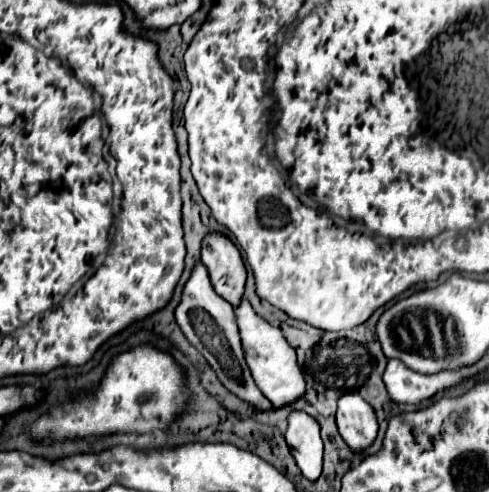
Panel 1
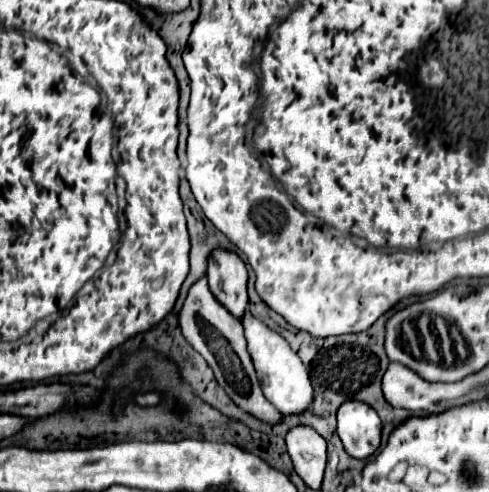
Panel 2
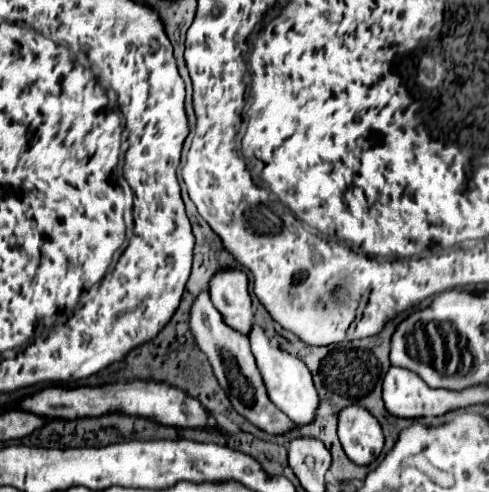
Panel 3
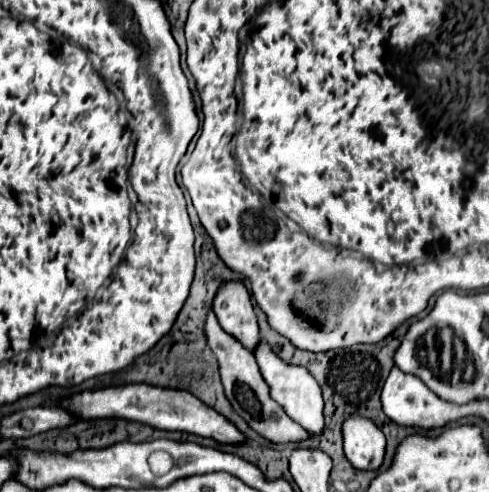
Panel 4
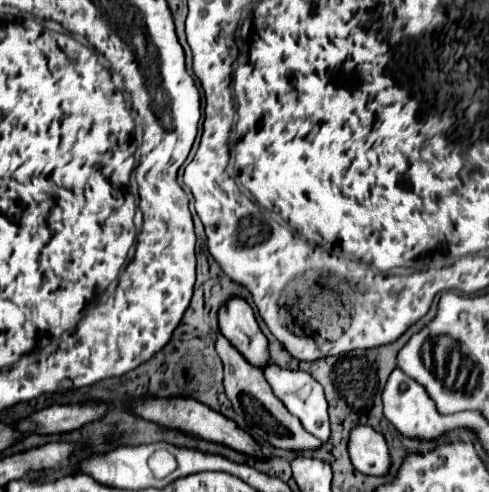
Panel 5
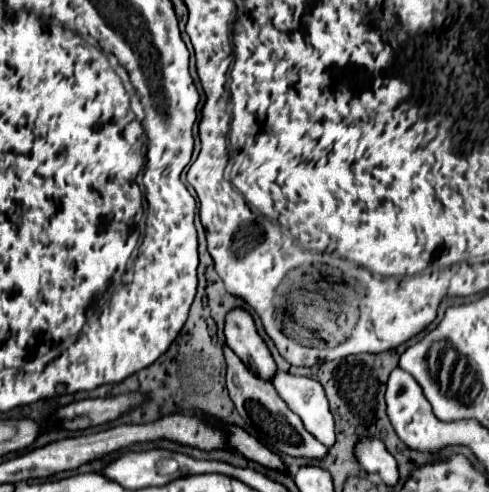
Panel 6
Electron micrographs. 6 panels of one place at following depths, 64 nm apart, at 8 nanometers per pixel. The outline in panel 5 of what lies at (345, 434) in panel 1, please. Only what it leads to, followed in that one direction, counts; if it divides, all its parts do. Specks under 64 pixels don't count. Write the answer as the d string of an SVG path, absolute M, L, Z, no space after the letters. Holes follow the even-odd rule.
M356 426L350 432L348 452L352 464L362 474L386 476L390 472L390 454L388 454L386 440L370 426Z

